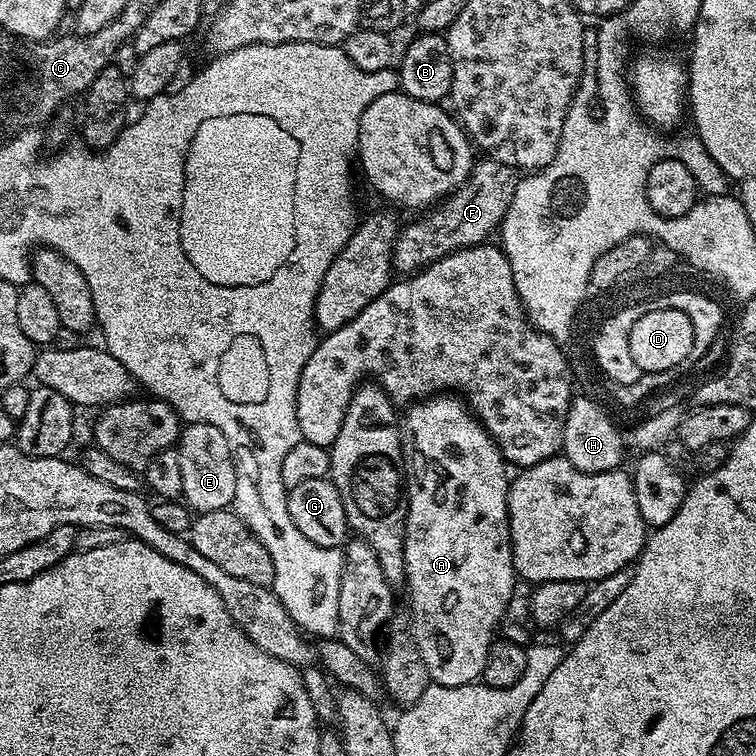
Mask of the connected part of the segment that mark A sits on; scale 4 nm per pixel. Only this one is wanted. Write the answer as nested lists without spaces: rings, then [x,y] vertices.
[[[440,394],[413,403],[403,413],[402,428],[412,435],[412,441],[406,444],[406,495],[408,497],[408,513],[404,527],[404,558],[406,560],[406,592],[412,595],[412,628],[410,635],[416,641],[422,654],[422,662],[426,662],[426,670],[433,682],[476,682],[484,675],[486,658],[494,643],[494,633],[503,621],[504,611],[510,602],[512,592],[518,587],[516,568],[512,565],[512,539],[508,525],[508,486],[510,472],[506,467],[500,448],[493,442],[492,436],[484,431],[480,421],[472,414],[471,408],[463,399],[453,398],[448,394]]]

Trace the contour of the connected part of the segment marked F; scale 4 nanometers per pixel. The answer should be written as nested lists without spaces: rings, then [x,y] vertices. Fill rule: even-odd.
[[[495,158],[477,159],[472,165],[468,181],[459,185],[456,191],[432,205],[413,224],[399,229],[396,245],[392,251],[392,267],[401,277],[411,276],[421,268],[429,268],[435,260],[451,252],[483,244],[488,236],[497,231],[500,221],[514,198],[518,179],[517,173],[509,164]]]

